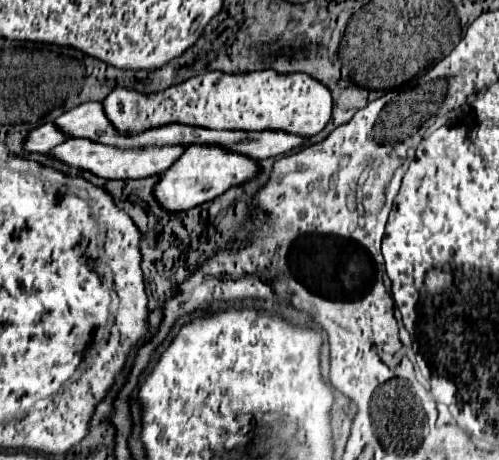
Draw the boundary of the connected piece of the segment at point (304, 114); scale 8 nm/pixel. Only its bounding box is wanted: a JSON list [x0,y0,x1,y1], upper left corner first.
[103,70,333,136]

